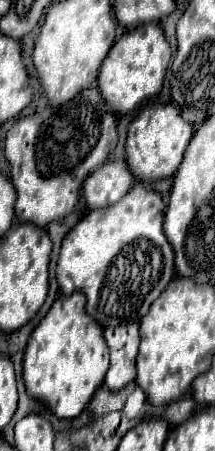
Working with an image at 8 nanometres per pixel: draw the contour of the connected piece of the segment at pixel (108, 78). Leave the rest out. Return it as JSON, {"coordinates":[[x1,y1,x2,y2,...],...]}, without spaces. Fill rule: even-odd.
{"coordinates":[[150,22,142,28,126,32,108,52,98,74,98,88,108,108,116,114,128,114,138,108,146,98,156,96,162,90,170,56,170,44,164,38,160,24]]}

